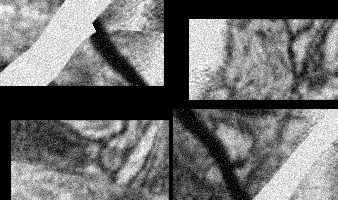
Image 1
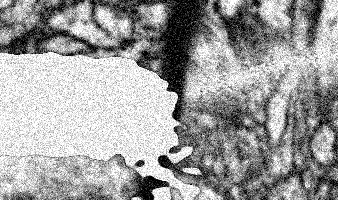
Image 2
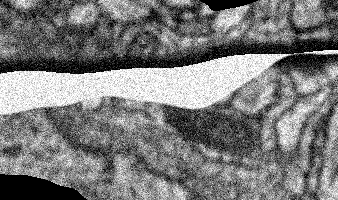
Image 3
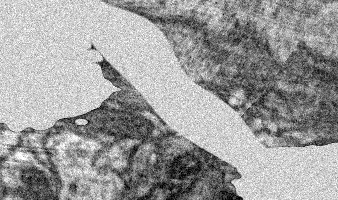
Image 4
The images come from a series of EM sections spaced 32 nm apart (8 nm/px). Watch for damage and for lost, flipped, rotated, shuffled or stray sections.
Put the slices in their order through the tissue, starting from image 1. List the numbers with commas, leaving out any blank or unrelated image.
1, 2, 4, 3

